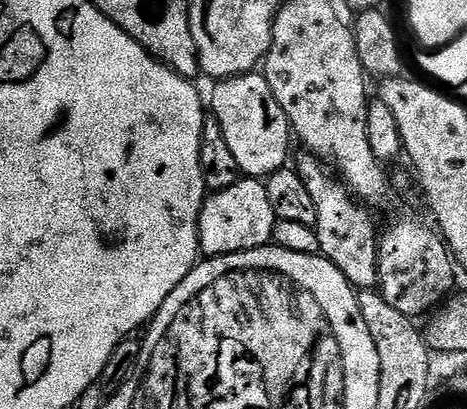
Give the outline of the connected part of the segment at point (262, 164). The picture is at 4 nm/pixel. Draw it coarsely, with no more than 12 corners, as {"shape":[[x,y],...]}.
{"shape":[[264,75],[231,76],[210,112],[241,173],[289,163],[294,133]]}

